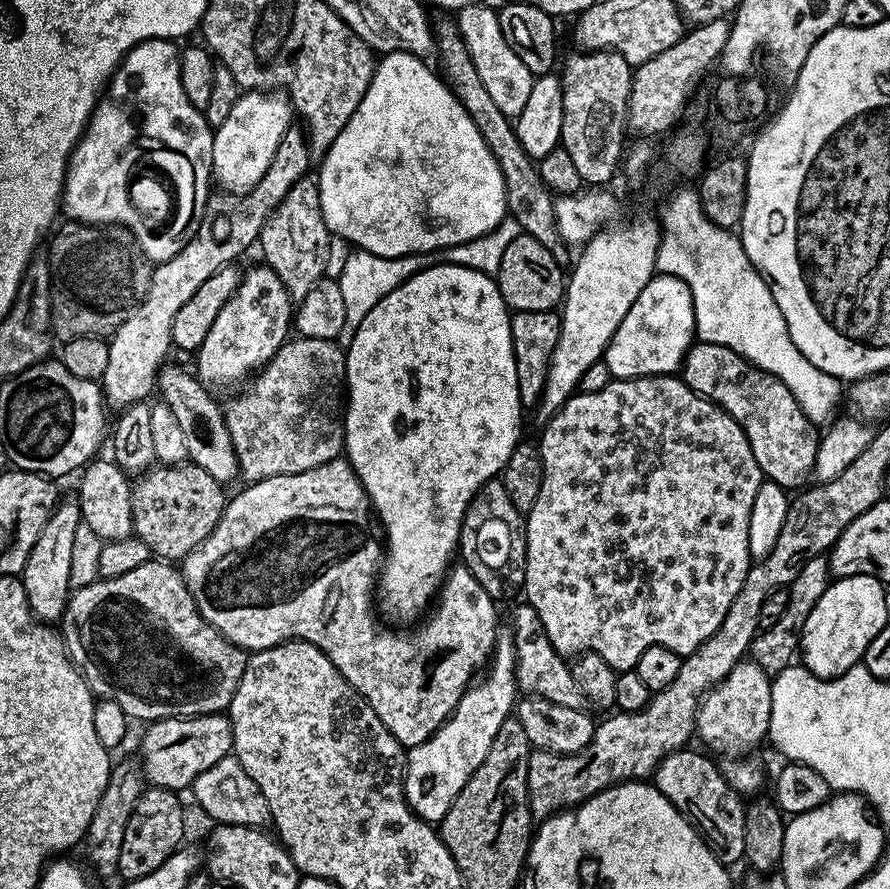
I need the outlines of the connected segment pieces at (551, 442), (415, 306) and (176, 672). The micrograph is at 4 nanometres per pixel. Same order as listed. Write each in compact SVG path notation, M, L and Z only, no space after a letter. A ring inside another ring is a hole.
M672 374L667 376L639 376L637 380L613 379L612 383L606 385L601 392L574 394L557 410L555 416L551 417L545 424L548 425L545 426L540 440L538 439L538 447L544 463L542 490L538 494L538 502L534 502L532 509L526 513L526 527L524 530L524 537L526 538L526 570L524 571L522 592L523 595L528 595L525 596L527 604L534 606L534 610L538 610L538 618L542 618L542 627L546 629L546 638L550 638L554 650L558 650L558 654L565 658L575 658L581 656L583 652L602 654L602 658L606 658L608 665L611 668L615 668L617 673L633 671L638 658L642 658L642 654L646 654L646 650L650 650L654 646L668 648L671 652L677 652L682 658L688 656L702 642L706 642L706 638L710 638L710 634L714 634L714 630L718 630L718 626L722 626L722 618L726 618L726 610L730 610L730 602L734 602L734 597L738 595L738 590L742 590L742 582L746 578L748 569L754 560L750 552L749 543L750 510L753 509L754 498L757 497L758 488L766 480L766 477L760 472L758 462L754 458L754 450L750 450L750 442L746 438L742 426L738 426L738 422L734 418L730 418L730 414L726 414L726 410L722 410L716 404L711 404L705 396L699 396L694 390L690 390L690 386L685 384L683 379Z
M437 262L433 268L421 267L420 271L408 280L401 282L394 290L390 290L390 294L386 294L386 298L382 298L378 306L374 306L374 310L366 314L366 318L362 318L354 338L346 346L346 355L343 455L366 490L375 515L378 517L383 539L386 541L386 555L383 557L382 567L378 573L378 612L381 617L384 615L389 620L385 620L389 625L412 626L425 615L426 609L439 593L444 577L453 567L452 556L454 560L458 552L462 518L466 514L468 503L487 480L495 480L503 473L510 454L522 440L520 436L522 405L518 394L518 374L510 334L510 309L505 304L500 288L493 277L482 274L478 270L470 270L466 266Z
M98 579L69 595L62 621L62 643L92 689L93 697L118 702L133 721L213 715L208 704L212 704L216 688L220 688L216 668L200 664L168 632L168 624L156 612L148 612L140 600L132 600L124 592L112 592L112 580ZM116 648L128 652L116 652Z

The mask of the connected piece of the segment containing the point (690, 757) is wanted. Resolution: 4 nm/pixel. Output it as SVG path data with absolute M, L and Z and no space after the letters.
M688 751L672 752L664 757L656 767L654 787L692 823L714 858L718 858L725 866L741 863L744 860L746 838L745 801L740 793L728 785L721 765L715 764L711 755L708 757L700 752Z

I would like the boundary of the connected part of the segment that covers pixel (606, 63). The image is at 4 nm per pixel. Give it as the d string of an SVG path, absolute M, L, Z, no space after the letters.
M583 50L575 53L564 64L564 72L560 76L560 85L562 86L562 134L560 135L560 147L566 150L566 154L570 154L574 167L578 169L581 181L588 186L608 186L608 183L616 176L616 171L622 168L622 157L626 152L626 144L624 148L624 132L628 128L628 99L630 98L630 86L632 85L633 65L626 62L626 58L622 58L622 54L617 52L585 52Z

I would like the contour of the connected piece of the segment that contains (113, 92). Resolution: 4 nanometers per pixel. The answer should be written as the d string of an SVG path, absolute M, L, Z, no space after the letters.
M143 40L136 44L124 55L123 62L116 67L116 73L108 81L101 97L96 102L96 109L88 119L88 127L83 136L77 142L76 148L68 158L68 172L64 175L64 194L62 197L62 212L69 221L81 224L121 224L129 228L134 238L140 244L140 249L146 254L146 258L153 265L166 262L174 258L194 238L198 226L202 222L202 214L206 210L206 202L210 195L210 187L214 177L212 174L212 133L214 129L206 122L203 111L190 106L190 98L186 98L186 90L182 90L182 78L180 77L180 53L179 47L171 40Z

